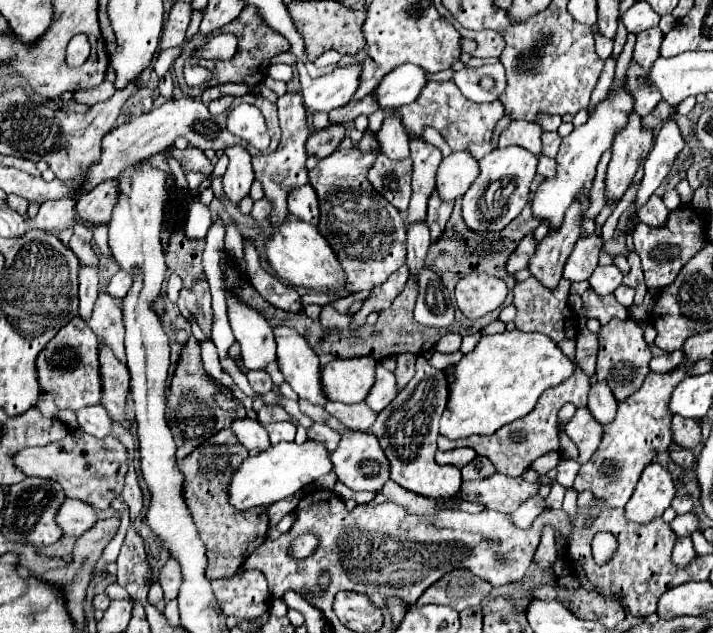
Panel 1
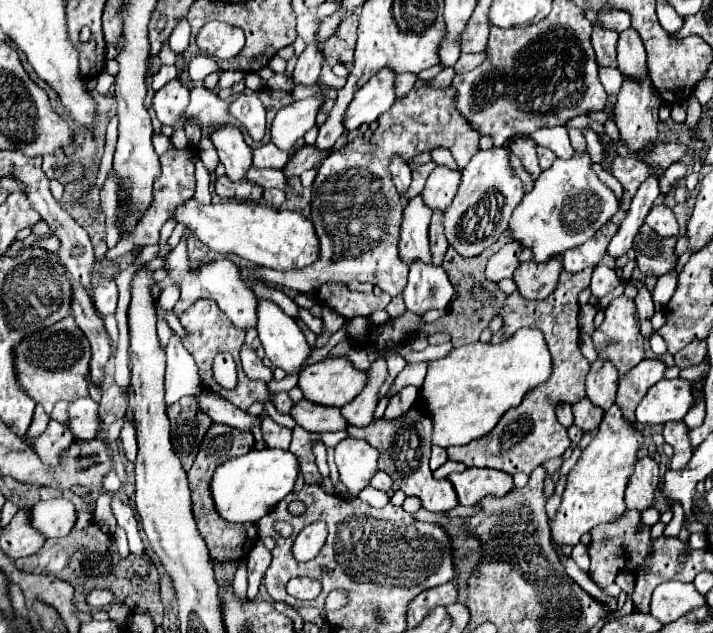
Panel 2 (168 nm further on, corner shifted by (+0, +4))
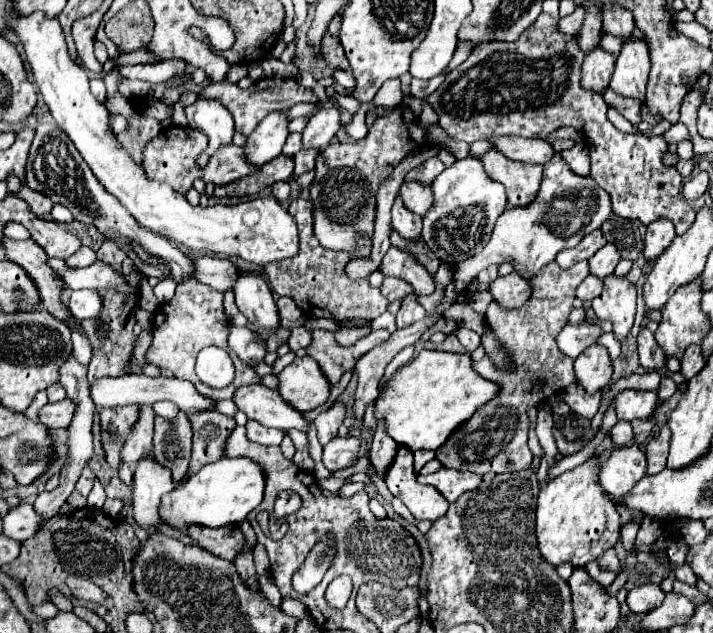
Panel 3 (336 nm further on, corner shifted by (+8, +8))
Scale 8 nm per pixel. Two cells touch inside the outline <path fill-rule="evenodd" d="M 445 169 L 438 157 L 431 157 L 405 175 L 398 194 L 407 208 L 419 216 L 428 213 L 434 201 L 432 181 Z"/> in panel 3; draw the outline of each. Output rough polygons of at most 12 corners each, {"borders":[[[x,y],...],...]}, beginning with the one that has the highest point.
{"borders":[[[431,157],[411,169],[404,182],[432,184],[446,165]],[[403,182],[398,194],[407,208],[425,216],[434,201],[432,184]]]}

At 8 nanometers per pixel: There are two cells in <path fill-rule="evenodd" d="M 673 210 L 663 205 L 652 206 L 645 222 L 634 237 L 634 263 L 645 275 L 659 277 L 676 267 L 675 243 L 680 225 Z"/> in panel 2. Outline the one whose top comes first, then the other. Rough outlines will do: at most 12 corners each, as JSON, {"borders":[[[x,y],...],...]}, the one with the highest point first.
{"borders":[[[652,206],[645,223],[663,237],[679,236],[673,210]],[[643,222],[634,237],[634,263],[659,277],[676,267],[676,237]]]}

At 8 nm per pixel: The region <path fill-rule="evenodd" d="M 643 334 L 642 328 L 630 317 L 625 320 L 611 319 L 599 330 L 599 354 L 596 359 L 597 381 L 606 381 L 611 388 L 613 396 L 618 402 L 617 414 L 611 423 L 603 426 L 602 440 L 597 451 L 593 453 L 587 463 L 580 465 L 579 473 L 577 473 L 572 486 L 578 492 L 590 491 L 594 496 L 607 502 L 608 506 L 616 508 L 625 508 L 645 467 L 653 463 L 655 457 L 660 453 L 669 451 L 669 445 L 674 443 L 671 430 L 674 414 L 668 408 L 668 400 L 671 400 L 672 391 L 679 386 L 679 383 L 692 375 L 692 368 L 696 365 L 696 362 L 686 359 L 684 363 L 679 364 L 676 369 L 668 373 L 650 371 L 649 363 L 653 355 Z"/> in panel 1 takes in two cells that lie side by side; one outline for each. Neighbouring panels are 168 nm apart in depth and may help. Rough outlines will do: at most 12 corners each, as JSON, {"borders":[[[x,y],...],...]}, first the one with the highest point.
{"borders":[[[630,317],[599,330],[597,381],[618,403],[641,388],[653,355]],[[686,359],[649,370],[580,465],[572,487],[625,508],[645,467],[674,443],[672,391]]]}

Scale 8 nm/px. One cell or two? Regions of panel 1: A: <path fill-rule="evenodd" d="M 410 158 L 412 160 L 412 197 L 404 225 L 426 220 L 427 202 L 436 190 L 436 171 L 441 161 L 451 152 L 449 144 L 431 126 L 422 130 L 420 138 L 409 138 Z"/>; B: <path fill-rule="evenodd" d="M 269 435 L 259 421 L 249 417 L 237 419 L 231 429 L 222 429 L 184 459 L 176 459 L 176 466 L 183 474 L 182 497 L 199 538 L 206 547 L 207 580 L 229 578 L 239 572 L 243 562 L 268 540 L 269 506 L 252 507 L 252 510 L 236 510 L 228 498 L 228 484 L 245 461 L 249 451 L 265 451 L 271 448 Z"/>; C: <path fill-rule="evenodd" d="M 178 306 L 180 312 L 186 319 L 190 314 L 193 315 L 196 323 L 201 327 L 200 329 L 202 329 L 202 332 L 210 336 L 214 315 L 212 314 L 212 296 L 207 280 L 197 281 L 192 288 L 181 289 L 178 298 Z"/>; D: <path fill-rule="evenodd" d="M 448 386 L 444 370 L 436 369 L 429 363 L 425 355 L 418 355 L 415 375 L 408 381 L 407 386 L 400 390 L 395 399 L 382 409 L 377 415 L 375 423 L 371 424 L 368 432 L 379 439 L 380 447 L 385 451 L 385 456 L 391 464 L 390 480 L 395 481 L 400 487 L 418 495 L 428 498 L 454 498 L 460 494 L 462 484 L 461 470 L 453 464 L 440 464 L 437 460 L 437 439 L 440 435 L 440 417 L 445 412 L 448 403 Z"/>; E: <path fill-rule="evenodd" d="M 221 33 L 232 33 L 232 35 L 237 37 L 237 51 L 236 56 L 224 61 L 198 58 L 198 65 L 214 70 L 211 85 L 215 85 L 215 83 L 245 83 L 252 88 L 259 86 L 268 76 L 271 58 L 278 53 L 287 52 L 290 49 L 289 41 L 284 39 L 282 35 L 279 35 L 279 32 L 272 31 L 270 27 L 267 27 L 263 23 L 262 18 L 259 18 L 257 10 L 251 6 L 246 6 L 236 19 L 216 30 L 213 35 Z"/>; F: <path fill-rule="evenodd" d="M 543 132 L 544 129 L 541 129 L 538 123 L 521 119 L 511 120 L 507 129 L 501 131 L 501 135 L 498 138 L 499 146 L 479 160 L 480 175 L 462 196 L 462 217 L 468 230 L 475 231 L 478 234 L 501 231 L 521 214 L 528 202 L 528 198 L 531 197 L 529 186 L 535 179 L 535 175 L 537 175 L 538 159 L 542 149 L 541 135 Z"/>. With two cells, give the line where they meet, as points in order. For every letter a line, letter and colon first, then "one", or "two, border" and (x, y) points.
A: two, border (422, 135), (427, 142), (434, 145), (440, 151), (443, 158)
B: two, border (232, 429), (235, 437), (248, 451)
C: one
D: one
E: one
F: two, border (498, 146), (520, 145), (538, 156)

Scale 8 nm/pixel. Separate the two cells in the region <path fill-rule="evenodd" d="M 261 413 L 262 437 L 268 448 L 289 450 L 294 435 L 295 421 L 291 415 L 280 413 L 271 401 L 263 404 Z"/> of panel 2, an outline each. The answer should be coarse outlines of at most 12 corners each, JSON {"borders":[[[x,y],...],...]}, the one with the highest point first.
{"borders":[[[271,401],[263,409],[273,421],[294,432],[291,415],[280,413]],[[263,410],[261,428],[268,448],[289,450],[294,433]]]}

